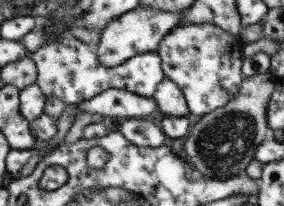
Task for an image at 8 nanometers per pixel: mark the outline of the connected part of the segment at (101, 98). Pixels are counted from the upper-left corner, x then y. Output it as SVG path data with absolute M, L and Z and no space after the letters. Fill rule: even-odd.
M109 89L95 94L90 100L76 105L77 112L97 114L101 117L112 117L117 120L139 119L156 110L152 98L132 94L126 90Z

